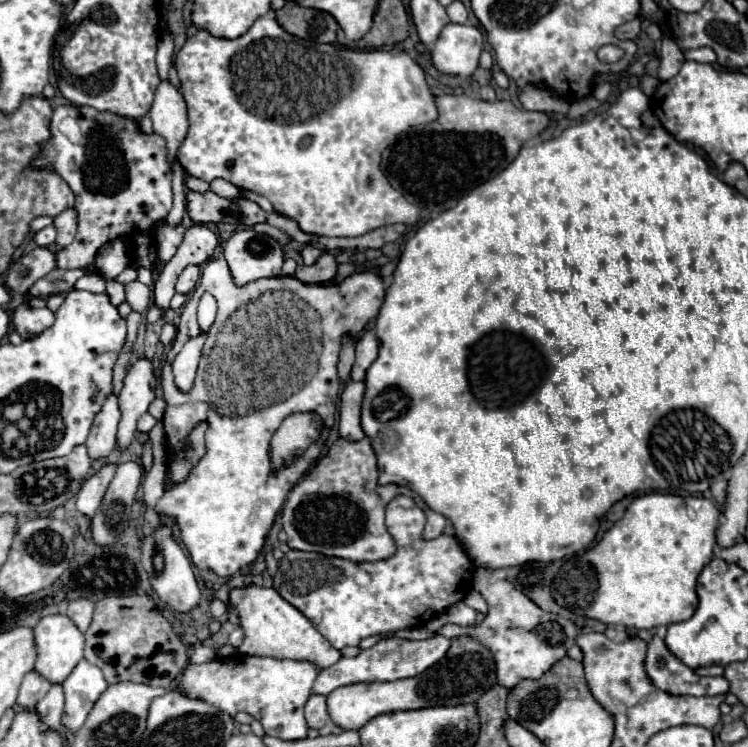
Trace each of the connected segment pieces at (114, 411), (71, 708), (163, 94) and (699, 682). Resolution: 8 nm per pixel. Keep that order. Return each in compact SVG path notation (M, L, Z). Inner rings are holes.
M110 393L98 411L90 437L86 441L86 447L90 451L92 459L104 459L110 455L110 451L116 445L116 433L118 433L118 423L120 423L120 407L118 407L118 397Z
M82 659L68 675L68 679L62 683L62 687L66 695L62 723L70 731L78 731L78 727L82 727L98 697L108 689L108 683L100 667Z
M168 79L162 81L156 89L156 97L150 109L150 119L154 123L154 131L166 139L168 145L168 163L170 167L178 161L178 149L188 133L188 113L186 101L176 85Z
M654 635L648 643L646 673L654 679L654 685L672 695L720 695L728 693L724 677L698 677L678 657L670 653L664 639Z

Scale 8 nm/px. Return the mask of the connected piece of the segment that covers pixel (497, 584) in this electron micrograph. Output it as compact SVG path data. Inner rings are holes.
M476 567L474 589L488 603L486 619L480 625L468 625L468 627L446 623L438 633L448 639L468 635L478 643L482 643L484 647L488 647L496 661L496 675L500 685L512 689L524 679L540 679L558 659L566 657L566 651L576 643L578 627L572 621L540 609L510 581L506 579L492 581L492 569Z

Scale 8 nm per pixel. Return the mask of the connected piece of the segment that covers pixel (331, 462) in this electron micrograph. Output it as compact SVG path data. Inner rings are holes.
M340 437L328 449L326 457L310 469L308 477L294 485L284 503L282 527L288 535L288 545L290 549L316 551L324 555L344 557L356 563L386 559L394 553L394 541L384 525L384 507L396 495L408 495L416 499L422 511L426 511L428 521L424 527L424 539L436 539L438 535L442 535L446 525L444 515L432 511L418 493L400 485L378 485L376 457L368 437L364 437L362 441L348 441ZM314 475L318 475L318 479ZM340 491L346 495L342 495Z

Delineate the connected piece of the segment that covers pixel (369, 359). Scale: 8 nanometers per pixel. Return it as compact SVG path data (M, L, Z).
M364 331L364 335L356 341L356 363L352 367L352 381L364 381L368 367L378 357L378 339L372 331Z

